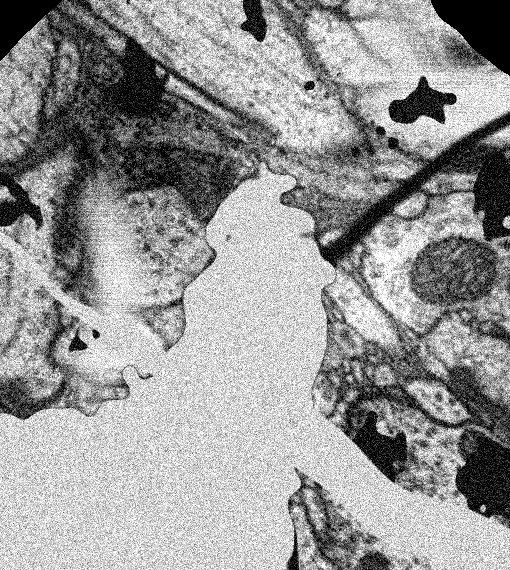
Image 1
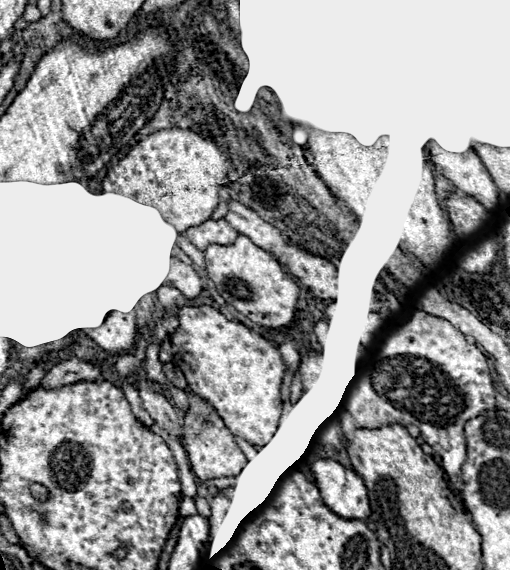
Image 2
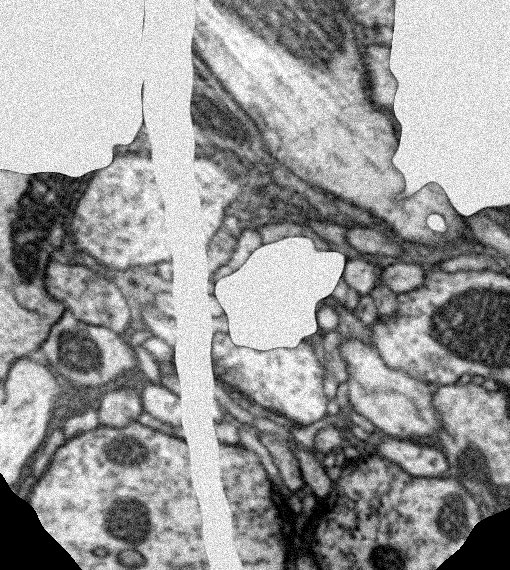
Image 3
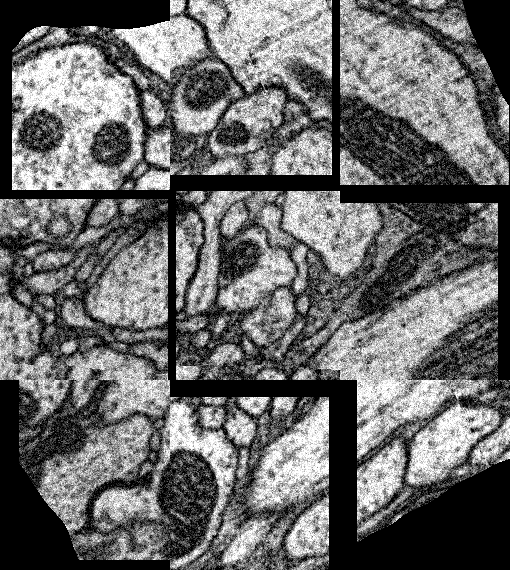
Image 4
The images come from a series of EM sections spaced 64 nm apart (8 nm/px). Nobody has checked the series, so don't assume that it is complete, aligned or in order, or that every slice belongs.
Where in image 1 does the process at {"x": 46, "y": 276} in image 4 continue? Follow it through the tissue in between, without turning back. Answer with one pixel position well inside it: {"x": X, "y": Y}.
{"x": 313, "y": 504}

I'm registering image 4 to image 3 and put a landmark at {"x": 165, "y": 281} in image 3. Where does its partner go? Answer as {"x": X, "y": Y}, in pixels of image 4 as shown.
{"x": 262, "y": 213}

